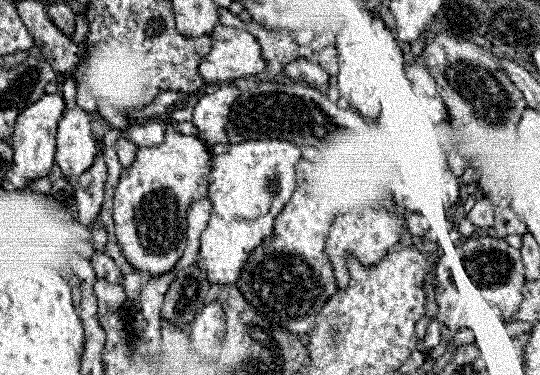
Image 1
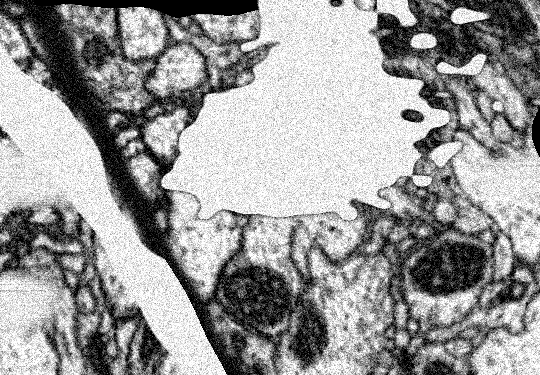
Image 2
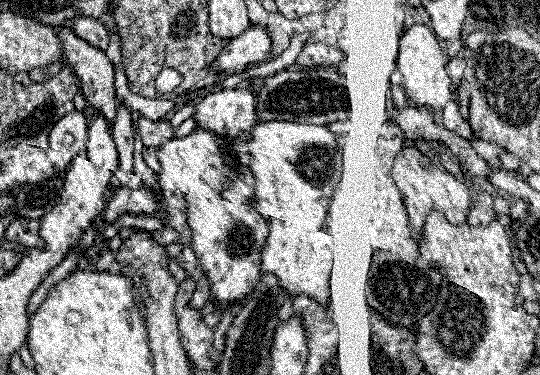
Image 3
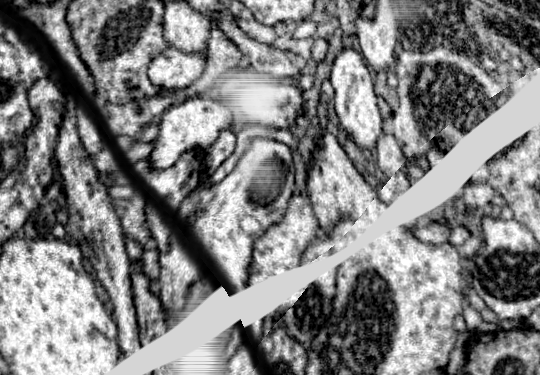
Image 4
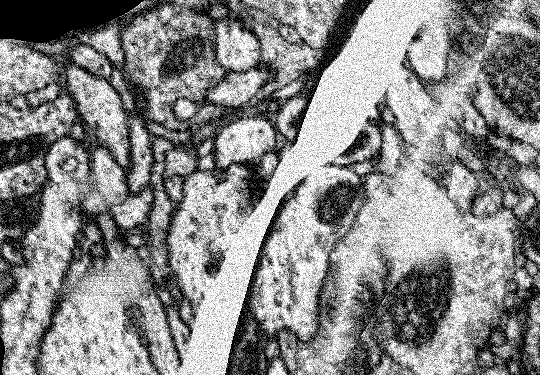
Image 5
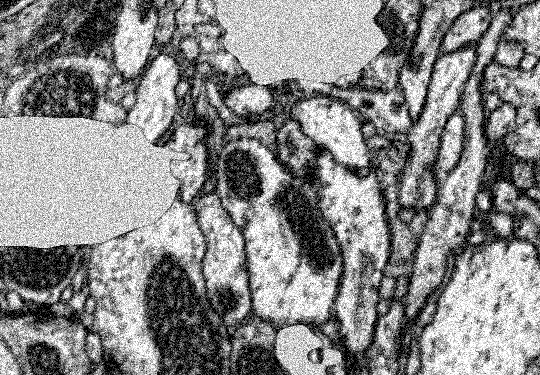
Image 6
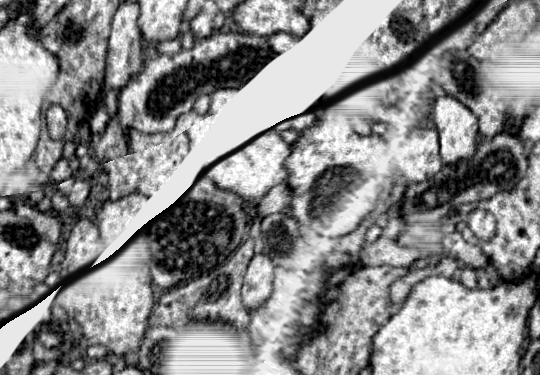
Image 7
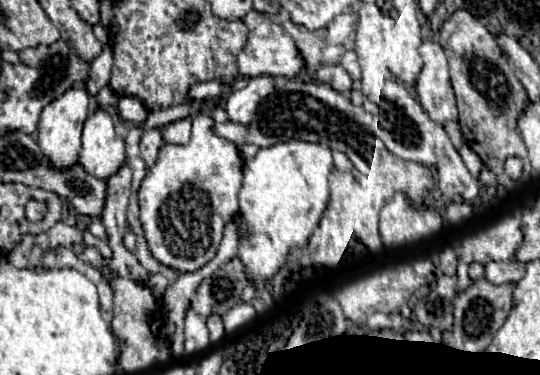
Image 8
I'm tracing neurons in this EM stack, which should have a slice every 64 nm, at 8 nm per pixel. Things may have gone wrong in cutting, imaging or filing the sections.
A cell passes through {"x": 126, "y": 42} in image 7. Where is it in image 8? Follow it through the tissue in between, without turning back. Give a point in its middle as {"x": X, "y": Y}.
{"x": 437, "y": 97}

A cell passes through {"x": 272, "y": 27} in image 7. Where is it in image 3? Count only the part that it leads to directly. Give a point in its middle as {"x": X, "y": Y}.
{"x": 255, "y": 46}

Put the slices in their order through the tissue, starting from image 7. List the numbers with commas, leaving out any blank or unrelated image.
7, 8, 1, 2, 3, 5, 4, 6

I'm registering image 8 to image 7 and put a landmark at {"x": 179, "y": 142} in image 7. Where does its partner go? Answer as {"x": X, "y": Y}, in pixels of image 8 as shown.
{"x": 341, "y": 184}

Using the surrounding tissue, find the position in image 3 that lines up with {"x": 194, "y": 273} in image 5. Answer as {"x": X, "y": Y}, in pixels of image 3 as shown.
{"x": 220, "y": 258}

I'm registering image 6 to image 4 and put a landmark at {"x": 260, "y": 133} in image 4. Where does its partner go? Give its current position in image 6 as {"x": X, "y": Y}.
{"x": 254, "y": 128}

